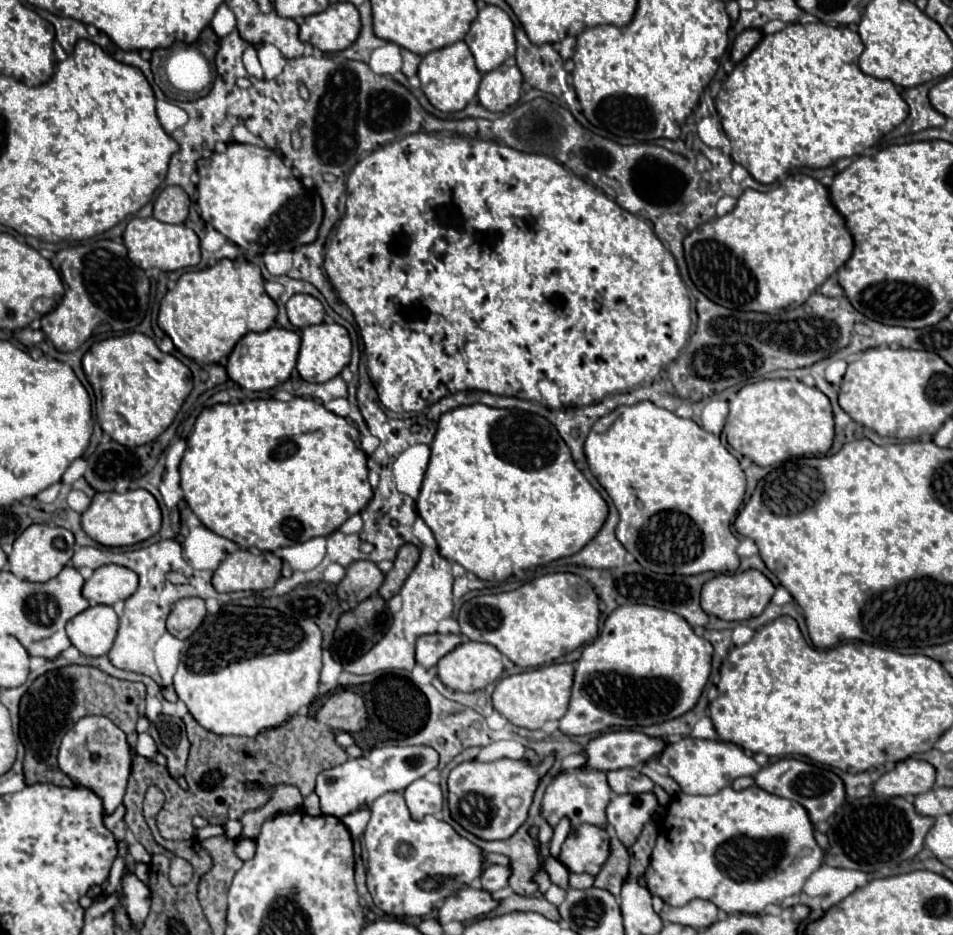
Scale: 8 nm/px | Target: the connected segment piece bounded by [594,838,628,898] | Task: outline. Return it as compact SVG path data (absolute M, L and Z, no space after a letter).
M612 838L612 856L610 862L604 866L604 870L596 876L594 886L596 888L604 888L610 894L614 894L616 898L620 896L620 888L624 882L624 876L628 874L628 850L624 844L620 844L620 840Z

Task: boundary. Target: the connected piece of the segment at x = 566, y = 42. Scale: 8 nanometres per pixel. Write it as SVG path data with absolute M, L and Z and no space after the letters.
M567 36L561 41L559 47L559 54L563 60L568 60L572 57L576 45L576 38L572 36Z

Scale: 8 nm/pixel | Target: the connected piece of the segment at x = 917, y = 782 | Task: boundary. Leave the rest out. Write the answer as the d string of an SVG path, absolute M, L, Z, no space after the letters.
M908 758L896 764L894 770L882 774L874 784L876 794L884 796L916 796L934 786L934 768L924 760Z

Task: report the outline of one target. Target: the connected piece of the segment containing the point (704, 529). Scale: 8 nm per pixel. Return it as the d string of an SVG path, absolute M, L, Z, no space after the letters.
M644 400L644 402L638 402L634 406L618 406L614 412L610 412L608 416L600 418L588 438L586 438L586 444L584 444L584 454L586 454L586 460L588 460L588 466L594 474L594 478L600 482L600 486L608 492L608 496L612 498L614 506L618 508L618 514L620 514L620 524L616 528L616 538L624 544L624 548L638 560L640 566L652 570L652 572L660 572L660 574L702 574L702 572L734 572L738 568L738 554L736 554L736 548L738 548L738 538L732 534L730 530L730 524L732 520L736 518L736 512L744 500L744 490L746 490L746 476L740 468L740 462L726 450L726 446L720 442L718 436L706 432L704 428L700 428L694 420L686 420L686 418L680 418L676 416L674 412L666 410L666 408L660 408L656 404L652 404L650 400Z

